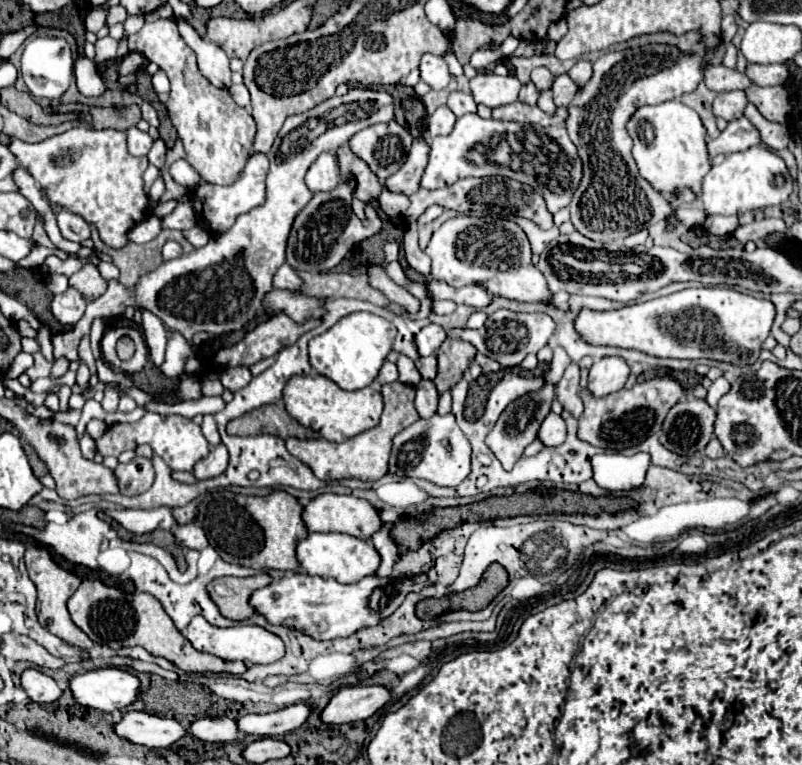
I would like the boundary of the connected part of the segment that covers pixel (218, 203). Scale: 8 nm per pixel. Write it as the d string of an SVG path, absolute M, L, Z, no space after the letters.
M255 153L249 157L241 177L237 183L233 185L227 185L227 187L221 187L221 185L209 185L209 183L203 183L203 187L195 187L193 191L187 191L181 199L171 199L171 201L165 201L165 203L157 203L155 207L155 215L161 219L161 217L167 217L173 213L173 209L177 207L177 203L185 203L189 201L195 215L201 217L203 215L203 221L209 229L211 235L221 235L225 233L237 219L237 215L241 213L247 213L249 209L261 205L265 201L265 175L267 175L267 169L269 169L269 161L267 161L267 155L263 153Z

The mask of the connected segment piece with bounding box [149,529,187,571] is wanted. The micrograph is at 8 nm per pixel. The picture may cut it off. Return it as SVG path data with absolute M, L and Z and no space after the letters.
M157 529L157 531L149 533L149 541L155 543L155 545L159 545L159 547L163 547L165 551L169 551L169 553L175 557L177 567L179 567L181 571L187 569L187 563L185 563L185 559L183 559L183 549L175 543L175 537L173 537L171 531L161 531L161 529Z

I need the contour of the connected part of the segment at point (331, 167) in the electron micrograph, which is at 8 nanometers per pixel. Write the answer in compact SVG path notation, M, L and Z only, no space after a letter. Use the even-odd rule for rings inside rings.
M321 153L317 161L309 167L305 175L305 183L313 193L319 191L333 191L339 185L339 173L337 163L331 153Z

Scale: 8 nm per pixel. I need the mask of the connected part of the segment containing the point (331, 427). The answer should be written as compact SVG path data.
M309 373L303 377L291 377L283 389L283 401L287 413L297 419L303 427L309 427L321 433L327 441L341 443L343 439L351 439L379 423L383 411L381 393L375 387L363 387L357 391L343 391L331 379Z

